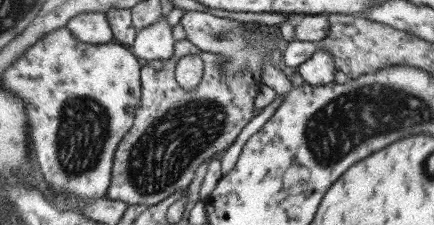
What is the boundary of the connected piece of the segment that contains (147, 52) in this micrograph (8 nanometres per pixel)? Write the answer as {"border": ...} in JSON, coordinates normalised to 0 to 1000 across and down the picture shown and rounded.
{"border":[[[371,71],[357,107],[318,129],[295,218],[327,280],[339,267],[376,271],[394,258],[401,182],[394,164],[394,116],[387,111],[380,71]]]}

